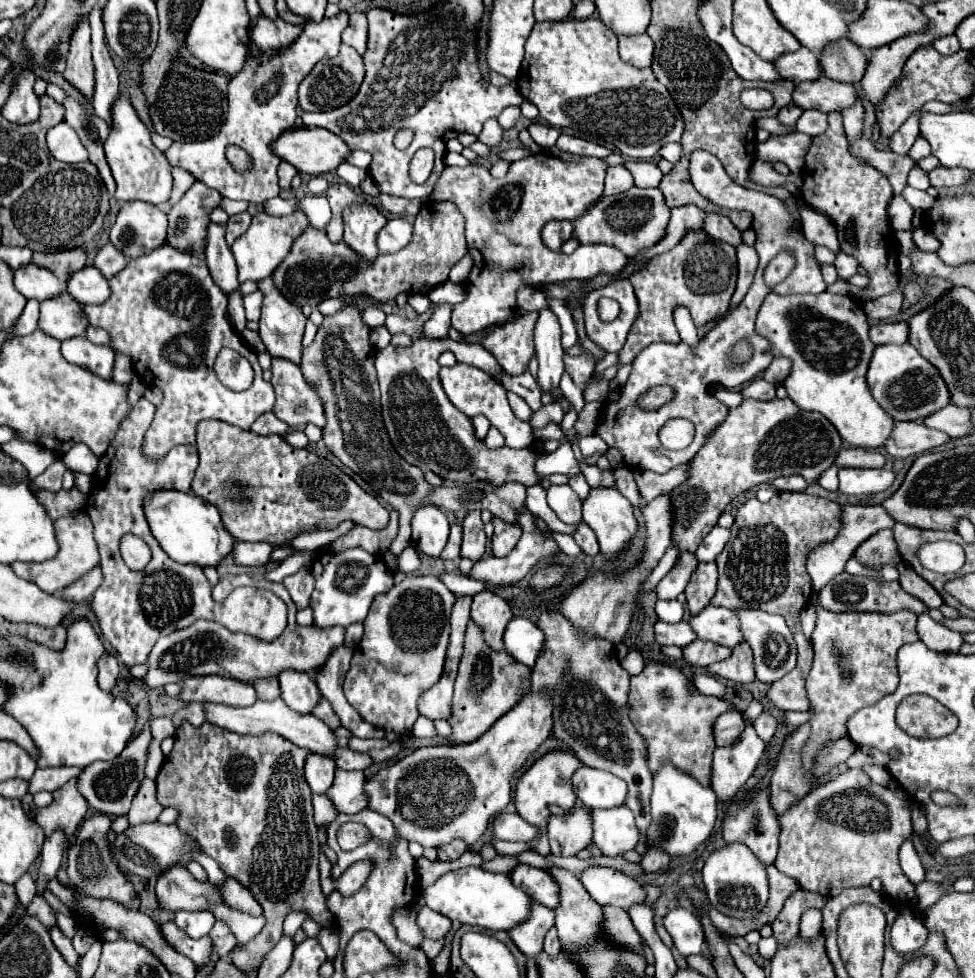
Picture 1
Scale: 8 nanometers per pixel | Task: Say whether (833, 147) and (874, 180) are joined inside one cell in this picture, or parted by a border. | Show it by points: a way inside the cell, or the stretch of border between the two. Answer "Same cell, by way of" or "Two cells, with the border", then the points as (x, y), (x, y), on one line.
Same cell, by way of (839, 170)

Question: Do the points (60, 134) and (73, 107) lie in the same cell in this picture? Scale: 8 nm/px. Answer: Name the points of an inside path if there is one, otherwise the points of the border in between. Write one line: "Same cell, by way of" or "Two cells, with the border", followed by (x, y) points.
Two cells, with the border (64, 122), (67, 125), (70, 125), (77, 132), (79, 145), (84, 146), (84, 150), (88, 152), (88, 160)

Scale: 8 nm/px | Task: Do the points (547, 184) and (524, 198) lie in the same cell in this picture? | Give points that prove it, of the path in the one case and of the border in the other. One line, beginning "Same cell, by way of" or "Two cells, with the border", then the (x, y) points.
Same cell, by way of (549, 186)

